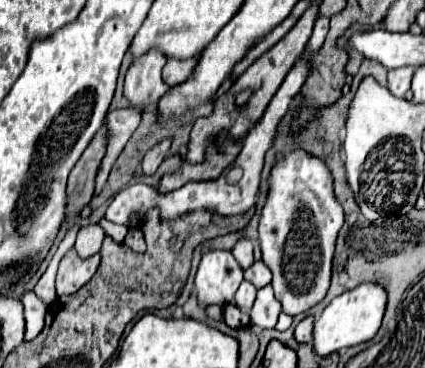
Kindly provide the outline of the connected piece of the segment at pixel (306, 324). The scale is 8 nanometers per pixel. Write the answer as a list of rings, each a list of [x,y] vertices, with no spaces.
[[[305,316],[297,326],[295,326],[295,338],[299,342],[313,342],[313,324],[315,318],[313,316]]]

